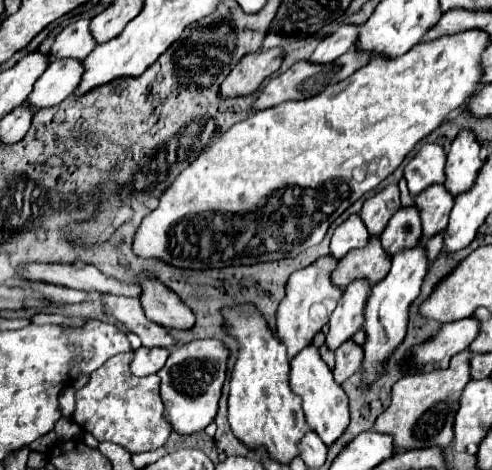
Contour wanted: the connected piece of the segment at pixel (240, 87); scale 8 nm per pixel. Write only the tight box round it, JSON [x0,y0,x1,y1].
[219,48,285,100]

